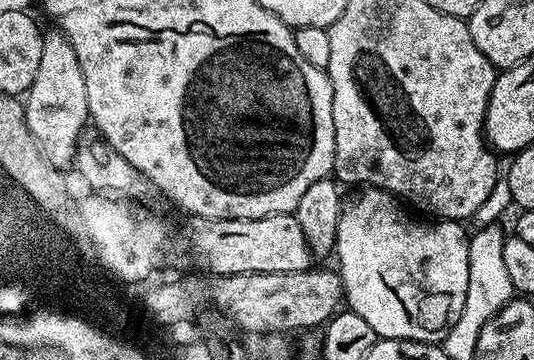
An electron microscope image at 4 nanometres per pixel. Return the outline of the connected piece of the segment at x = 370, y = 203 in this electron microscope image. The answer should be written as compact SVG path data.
M364 188L360 195L352 203L345 205L340 211L338 220L338 236L336 237L336 248L334 258L340 261L338 273L344 285L344 296L347 309L353 310L380 338L405 338L411 342L430 342L433 344L443 343L448 330L454 328L455 322L463 312L463 304L466 301L466 286L469 283L469 259L468 251L469 231L464 231L464 226L459 221L429 220L430 222L419 222L416 218L411 218L393 195L385 190Z

